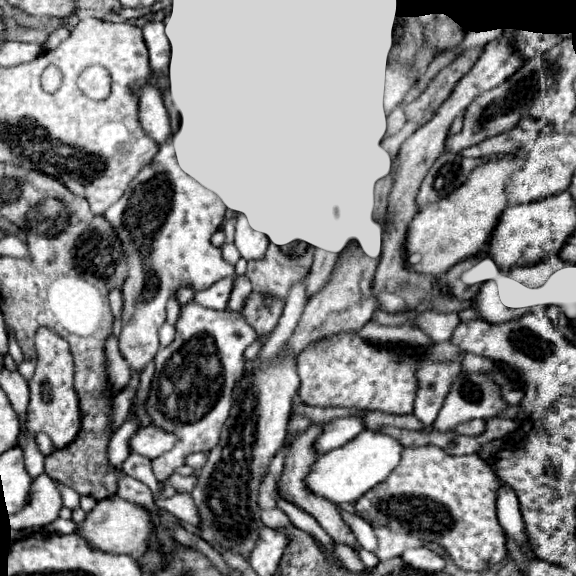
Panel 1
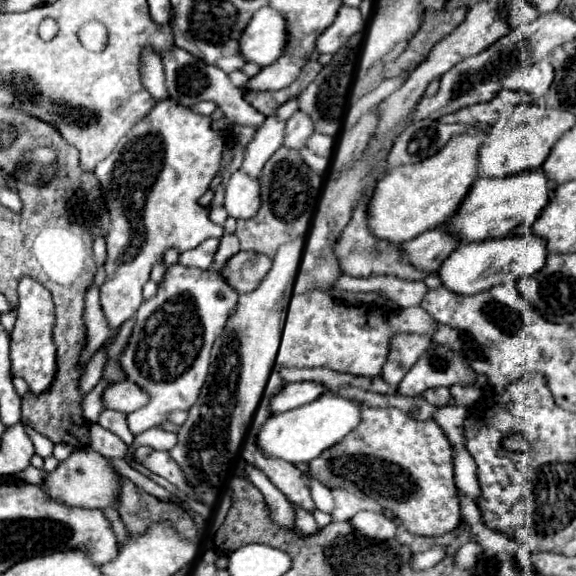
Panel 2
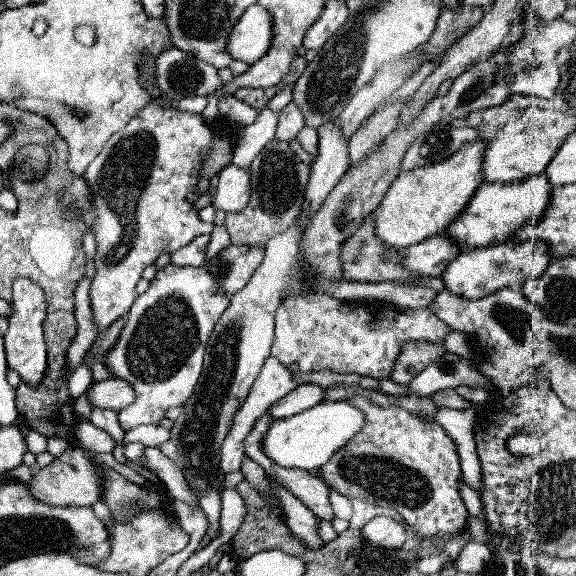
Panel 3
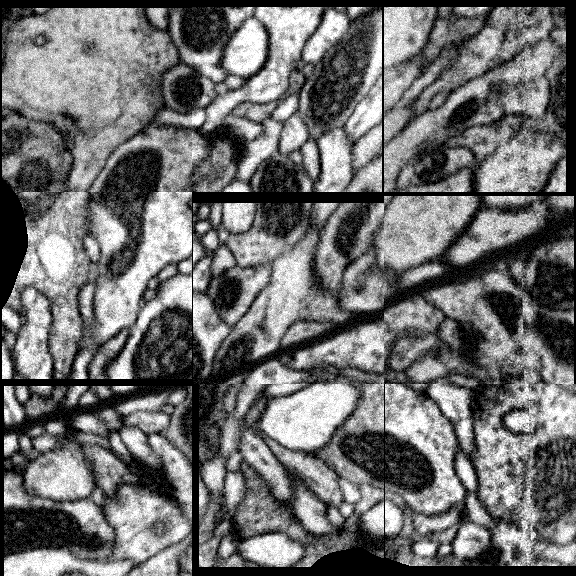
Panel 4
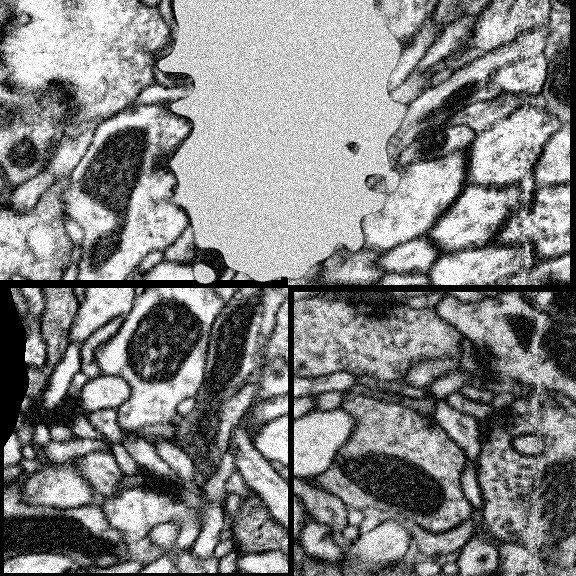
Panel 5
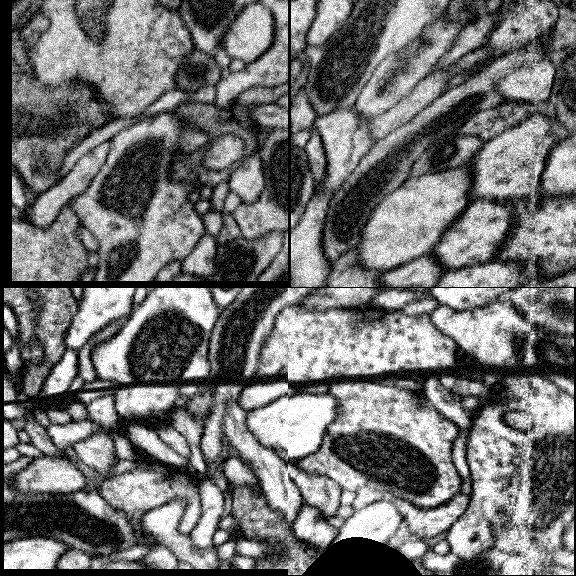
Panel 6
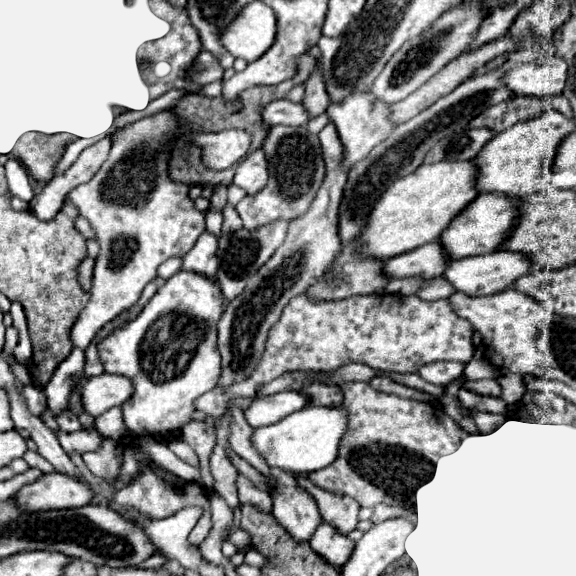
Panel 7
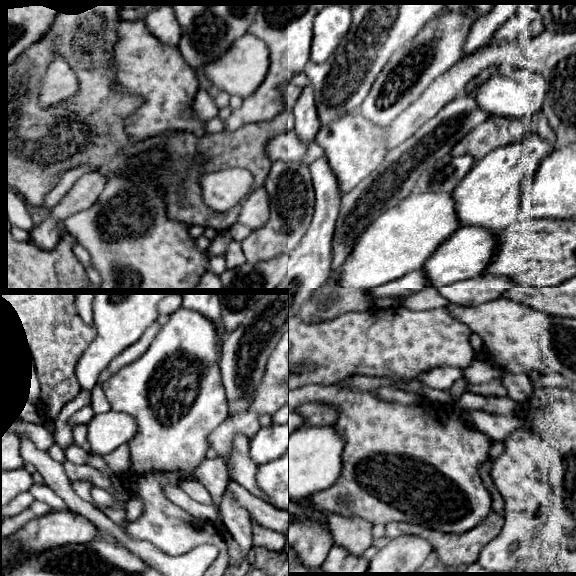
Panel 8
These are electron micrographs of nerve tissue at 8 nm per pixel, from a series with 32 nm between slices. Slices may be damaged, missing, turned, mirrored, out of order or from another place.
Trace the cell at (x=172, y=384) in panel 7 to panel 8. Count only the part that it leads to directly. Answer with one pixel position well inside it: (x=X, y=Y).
(x=176, y=393)

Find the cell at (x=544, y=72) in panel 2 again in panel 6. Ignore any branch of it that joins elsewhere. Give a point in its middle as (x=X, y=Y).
(x=530, y=84)

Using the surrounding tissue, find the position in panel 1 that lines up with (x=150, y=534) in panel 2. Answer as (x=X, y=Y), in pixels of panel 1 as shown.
(x=175, y=575)

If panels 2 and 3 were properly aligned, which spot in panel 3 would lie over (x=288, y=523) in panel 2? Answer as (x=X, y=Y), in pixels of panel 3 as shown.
(x=304, y=529)

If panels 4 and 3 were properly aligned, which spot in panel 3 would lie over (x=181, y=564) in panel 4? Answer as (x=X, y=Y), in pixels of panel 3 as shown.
(x=181, y=573)

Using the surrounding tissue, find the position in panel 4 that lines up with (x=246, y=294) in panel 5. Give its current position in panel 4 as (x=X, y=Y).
(x=248, y=322)

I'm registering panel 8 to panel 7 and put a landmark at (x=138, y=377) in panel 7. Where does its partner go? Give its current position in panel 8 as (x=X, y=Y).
(x=146, y=415)

